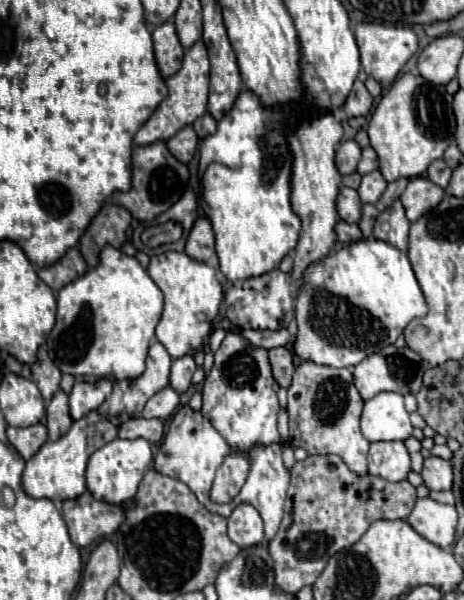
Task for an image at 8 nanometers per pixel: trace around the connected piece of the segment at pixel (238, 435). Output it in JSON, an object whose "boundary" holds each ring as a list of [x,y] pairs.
{"boundary":[[[229,331],[221,347],[215,351],[215,363],[211,373],[203,383],[203,417],[211,421],[217,433],[229,443],[231,453],[225,457],[217,469],[215,483],[211,489],[211,499],[217,503],[231,501],[243,487],[249,471],[249,451],[257,445],[271,445],[279,441],[277,433],[277,393],[271,389],[275,383],[271,375],[271,365],[267,359],[267,349],[253,347],[241,333]]]}

